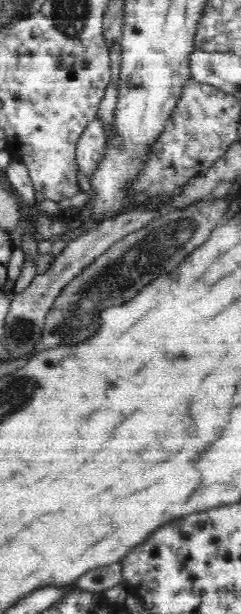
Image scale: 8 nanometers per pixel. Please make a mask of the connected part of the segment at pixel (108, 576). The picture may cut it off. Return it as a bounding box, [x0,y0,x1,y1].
[74,561,123,594]

